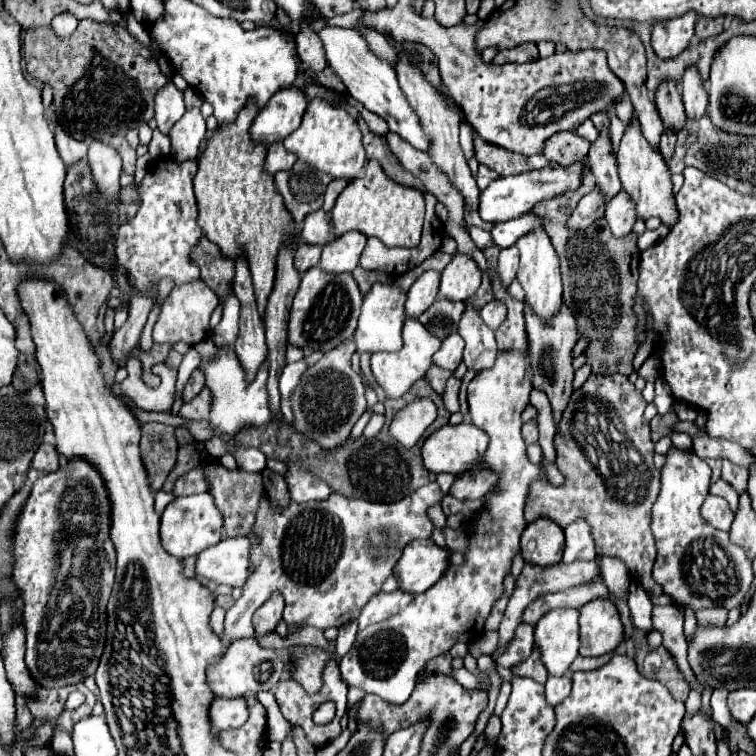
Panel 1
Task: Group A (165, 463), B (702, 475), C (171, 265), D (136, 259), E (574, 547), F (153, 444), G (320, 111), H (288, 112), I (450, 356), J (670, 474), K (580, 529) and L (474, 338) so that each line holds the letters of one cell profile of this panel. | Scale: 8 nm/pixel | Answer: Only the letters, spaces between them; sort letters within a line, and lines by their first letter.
A F
B J
C D
E K
G
H
I
L

